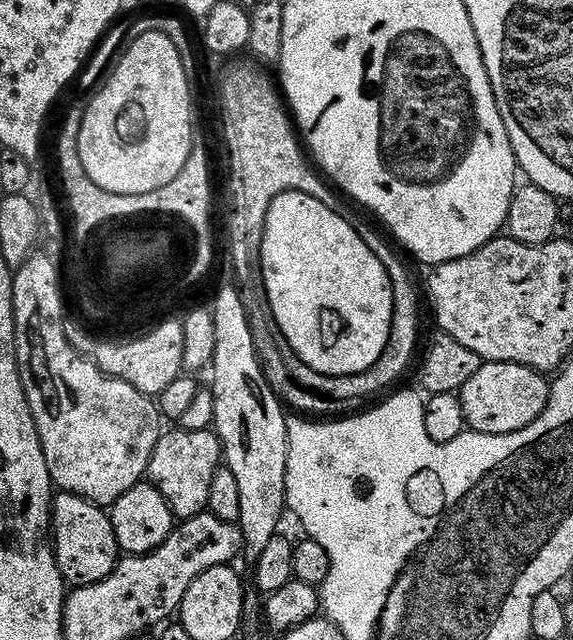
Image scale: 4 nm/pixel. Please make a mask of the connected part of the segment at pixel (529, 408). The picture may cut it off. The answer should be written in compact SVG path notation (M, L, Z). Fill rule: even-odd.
M512 361L481 364L478 372L467 378L458 389L465 426L478 433L510 433L530 424L548 406L550 385L540 377L543 376L537 370Z

